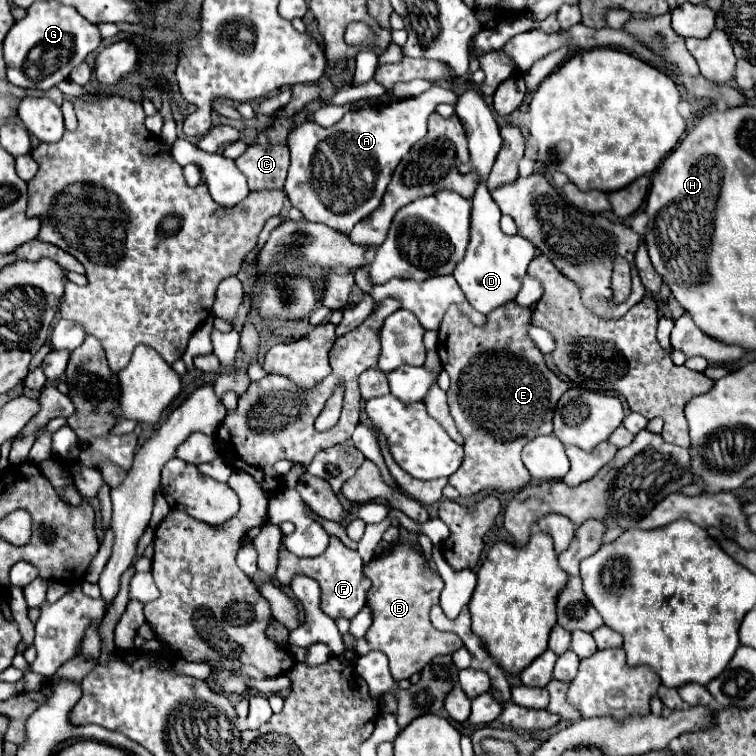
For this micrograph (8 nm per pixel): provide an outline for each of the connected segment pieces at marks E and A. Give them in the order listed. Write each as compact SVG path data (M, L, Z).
M512 301L492 311L488 315L488 325L474 327L456 307L450 307L438 329L438 355L442 359L442 367L450 375L448 407L458 433L464 437L464 461L450 477L450 485L456 487L462 497L470 497L480 491L516 493L528 485L532 477L520 459L520 451L532 437L552 433L554 407L562 393L568 391L568 385L554 377L544 363L544 355L526 335L530 313L532 311L528 307L520 307Z
M434 85L426 93L418 97L404 99L394 105L382 105L380 107L368 107L360 111L348 111L336 125L332 127L320 127L314 121L304 121L288 135L288 149L290 149L290 169L288 179L284 185L284 191L290 199L290 203L302 211L302 215L308 221L324 223L340 233L350 233L352 227L368 217L382 201L382 195L386 191L386 185L400 163L400 159L408 153L408 149L420 141L426 135L426 121L434 113L438 103L458 103L458 95L452 89Z

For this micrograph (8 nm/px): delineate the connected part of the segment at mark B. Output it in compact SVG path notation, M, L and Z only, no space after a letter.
M394 545L388 555L374 557L368 565L364 565L364 575L372 581L368 595L374 621L364 639L344 637L344 645L356 655L368 655L374 649L386 653L394 681L402 681L422 671L430 659L438 655L452 655L462 647L460 637L438 631L430 623L430 607L438 605L444 583L440 575L426 567L422 553L410 549L408 545Z

